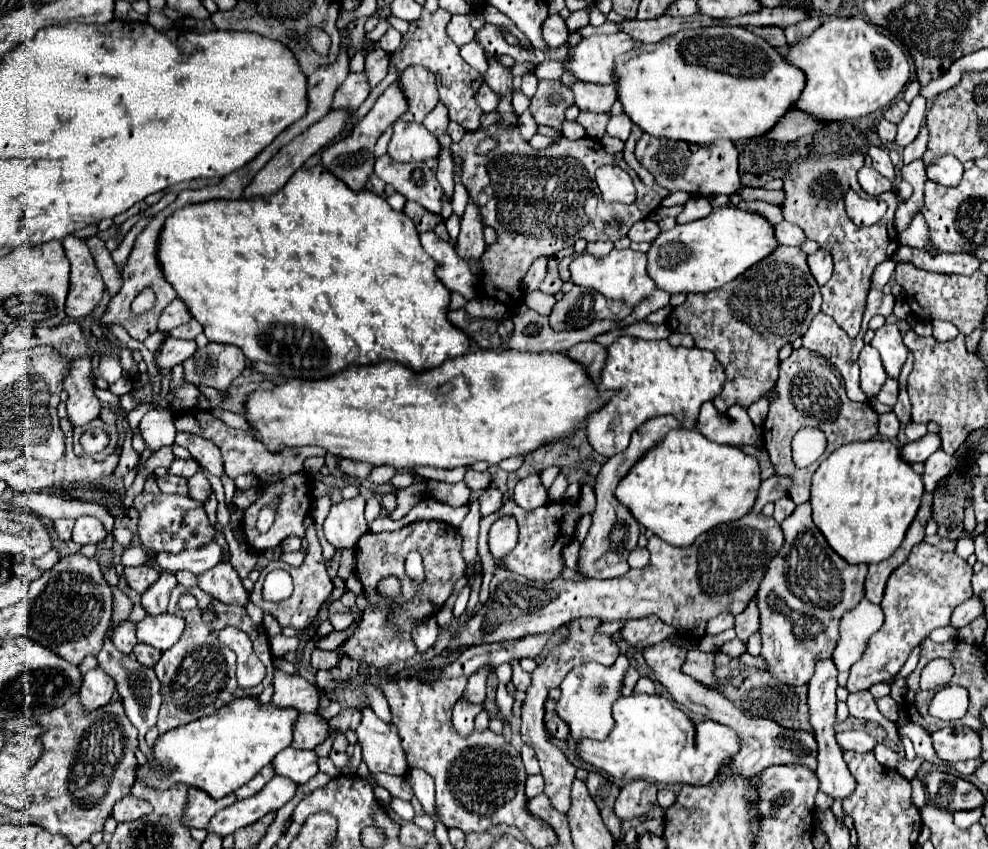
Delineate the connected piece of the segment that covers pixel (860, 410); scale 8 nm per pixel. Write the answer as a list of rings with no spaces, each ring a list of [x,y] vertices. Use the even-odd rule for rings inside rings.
[[[806,348],[794,350],[792,356],[780,364],[780,378],[776,382],[776,392],[778,392],[778,398],[770,404],[770,412],[764,420],[764,448],[768,448],[768,456],[774,466],[776,476],[786,476],[792,480],[792,486],[788,488],[790,500],[794,504],[804,504],[810,498],[810,478],[822,460],[806,468],[796,468],[790,456],[792,436],[800,428],[806,428],[806,426],[820,428],[828,438],[828,448],[824,452],[824,458],[826,458],[836,448],[848,442],[870,440],[872,436],[876,436],[878,434],[878,414],[868,404],[852,402],[846,396],[842,378],[830,368],[830,364],[822,356]]]

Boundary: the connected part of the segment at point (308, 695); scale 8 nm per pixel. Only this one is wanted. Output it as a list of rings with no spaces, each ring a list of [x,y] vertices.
[[[285,672],[274,674],[272,704],[278,708],[294,708],[298,712],[316,712],[320,704],[320,692],[314,684],[304,680],[300,674],[288,676]]]

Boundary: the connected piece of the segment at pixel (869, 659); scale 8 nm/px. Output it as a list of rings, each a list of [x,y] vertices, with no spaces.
[[[926,542],[916,544],[908,560],[888,578],[880,604],[884,610],[884,624],[868,640],[866,652],[862,652],[860,660],[850,668],[846,690],[862,692],[874,684],[890,682],[892,676],[896,676],[904,666],[912,648],[918,646],[930,634],[930,630],[948,626],[954,608],[972,596],[970,578],[972,566],[958,554],[942,552]]]

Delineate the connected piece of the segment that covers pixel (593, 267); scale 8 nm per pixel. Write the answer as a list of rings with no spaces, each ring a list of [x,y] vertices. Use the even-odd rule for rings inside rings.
[[[614,248],[604,258],[584,252],[570,262],[570,274],[572,274],[572,282],[576,286],[598,290],[606,298],[622,300],[628,306],[638,306],[640,300],[644,300],[652,290],[656,290],[656,284],[650,280],[648,272],[646,272],[646,254],[634,252],[630,248],[624,248],[624,250]]]

